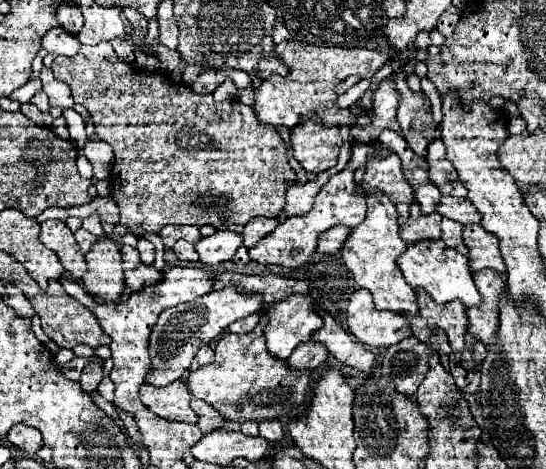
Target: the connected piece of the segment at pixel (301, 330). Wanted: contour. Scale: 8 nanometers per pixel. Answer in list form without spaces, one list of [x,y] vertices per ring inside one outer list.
[[[295,293],[269,307],[269,325],[265,327],[267,349],[275,357],[289,359],[293,349],[299,343],[309,341],[321,325],[323,317],[319,315],[315,297],[309,293]]]

